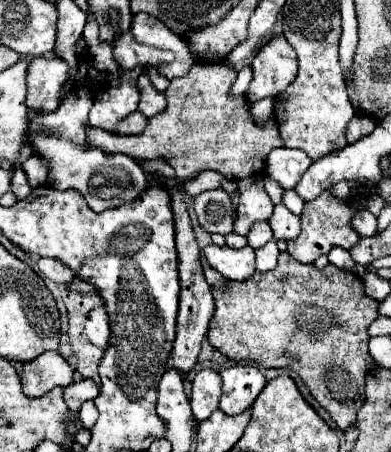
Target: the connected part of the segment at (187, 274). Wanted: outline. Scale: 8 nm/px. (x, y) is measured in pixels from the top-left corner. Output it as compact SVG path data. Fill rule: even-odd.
M165 179L165 185L171 193L171 207L173 207L173 215L175 215L175 239L177 239L177 251L179 251L179 281L181 281L181 295L179 295L179 317L177 317L177 337L173 343L173 367L181 373L189 373L193 371L195 363L197 363L197 355L201 349L201 341L205 339L207 333L207 325L209 319L213 317L213 309L215 309L215 301L211 295L211 287L203 277L203 269L199 263L199 245L195 241L191 223L189 223L189 213L187 207L183 203L183 197L179 195L179 189L175 185L173 179Z

